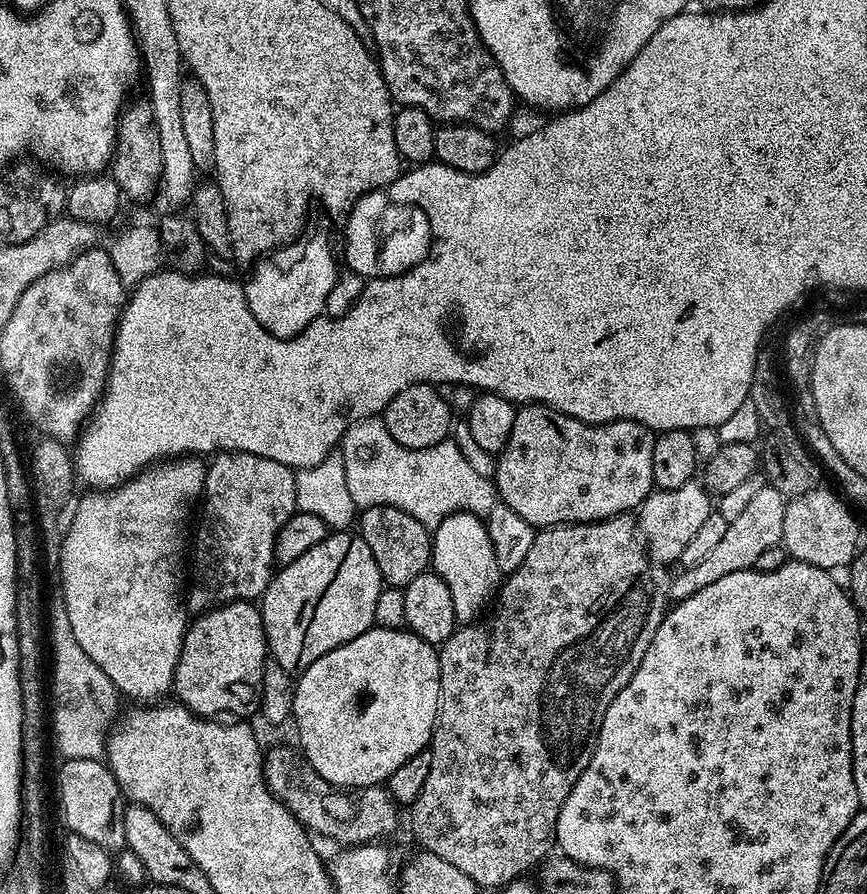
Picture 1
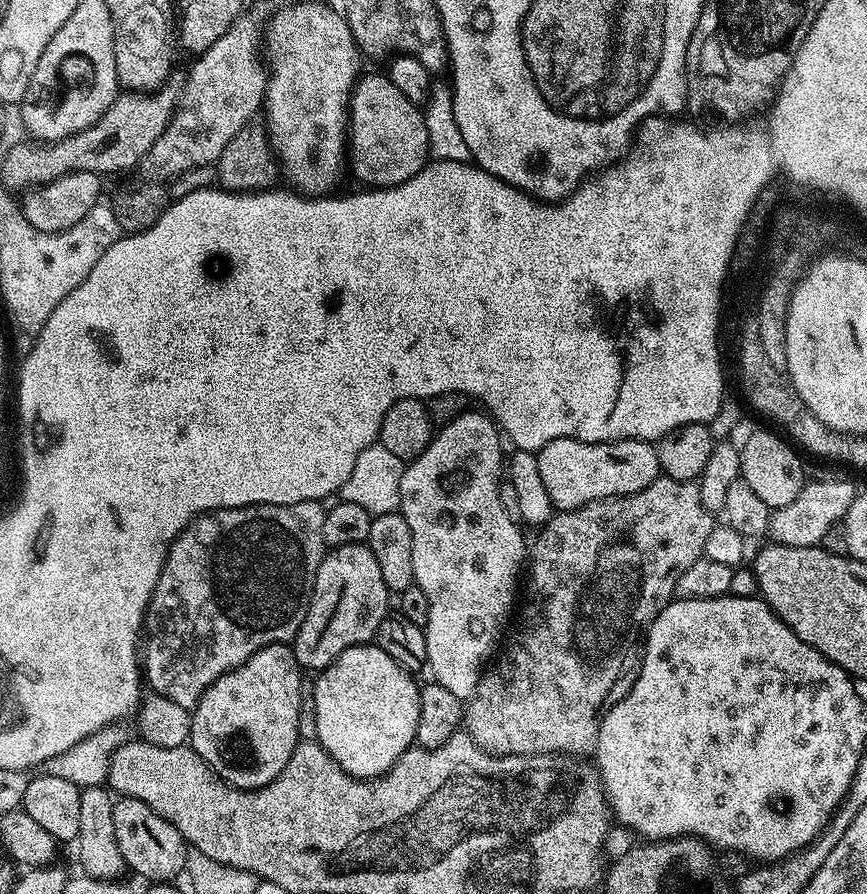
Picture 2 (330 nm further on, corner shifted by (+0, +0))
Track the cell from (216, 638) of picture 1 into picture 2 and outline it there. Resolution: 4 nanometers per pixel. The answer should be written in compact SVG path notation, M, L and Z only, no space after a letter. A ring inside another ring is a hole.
M271 644L262 650L258 650L249 660L242 662L242 666L238 666L234 670L230 670L226 674L219 676L219 678L204 691L202 698L196 703L196 707L191 709L191 748L215 770L217 776L221 776L230 786L249 790L253 788L265 788L267 784L274 782L274 778L278 778L278 774L282 774L282 770L286 770L286 762L290 762L290 754L294 754L296 745L301 741L299 736L299 694L301 693L304 679L305 677L302 675L301 666L299 662L297 662L296 656L288 644Z

